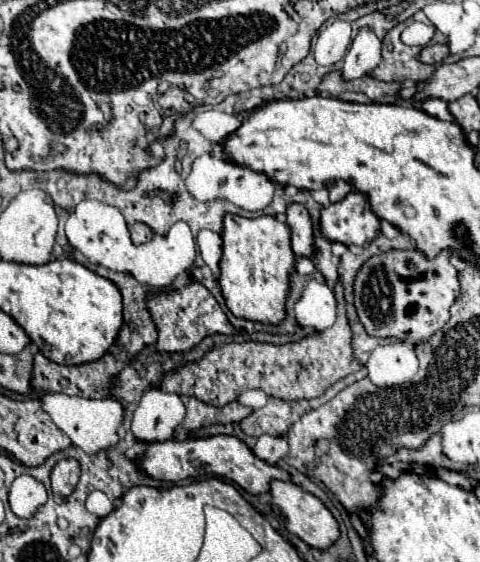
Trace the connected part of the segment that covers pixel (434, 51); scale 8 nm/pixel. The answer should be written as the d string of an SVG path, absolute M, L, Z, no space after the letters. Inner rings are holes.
M429 44L421 50L419 54L419 60L423 64L433 64L433 66L439 66L443 64L443 60L449 56L449 48L445 44Z

